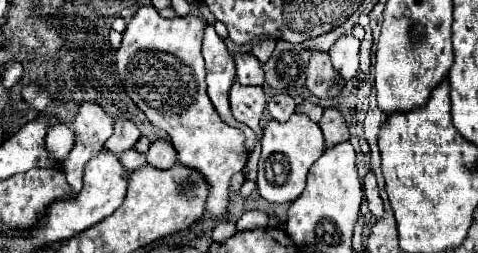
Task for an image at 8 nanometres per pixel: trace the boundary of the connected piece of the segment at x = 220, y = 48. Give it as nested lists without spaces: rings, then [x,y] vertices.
[[[214,26],[206,28],[202,52],[204,52],[204,60],[206,60],[206,84],[208,84],[208,96],[212,100],[212,106],[226,124],[236,126],[246,134],[246,148],[248,148],[248,152],[252,152],[252,148],[256,144],[256,134],[246,124],[240,124],[238,120],[232,118],[230,104],[228,104],[228,90],[236,80],[234,58],[228,54],[226,44],[216,34]]]

